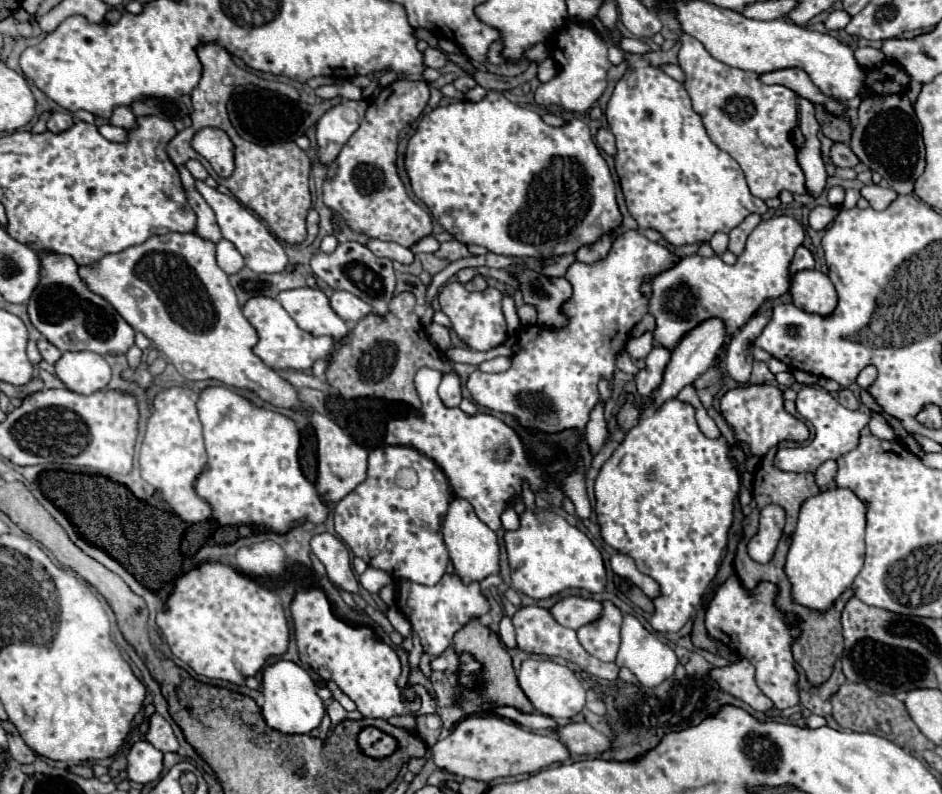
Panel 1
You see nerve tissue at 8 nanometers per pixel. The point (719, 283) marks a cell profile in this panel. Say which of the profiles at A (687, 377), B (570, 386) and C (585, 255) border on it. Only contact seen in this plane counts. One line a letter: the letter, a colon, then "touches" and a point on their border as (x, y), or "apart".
A: touches (697, 326)
B: touches (667, 269)
C: apart

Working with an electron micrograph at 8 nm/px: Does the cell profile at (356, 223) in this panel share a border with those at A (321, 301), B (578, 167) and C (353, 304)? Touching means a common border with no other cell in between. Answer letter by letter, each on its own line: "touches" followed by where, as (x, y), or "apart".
A: apart
B: touches (428, 211)
C: apart

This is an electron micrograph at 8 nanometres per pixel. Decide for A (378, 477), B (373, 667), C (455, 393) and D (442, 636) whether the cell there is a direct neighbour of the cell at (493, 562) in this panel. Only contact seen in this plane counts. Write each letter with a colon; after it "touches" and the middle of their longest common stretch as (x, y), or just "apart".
A: touches (442, 533)
B: apart
C: apart
D: touches (461, 579)

